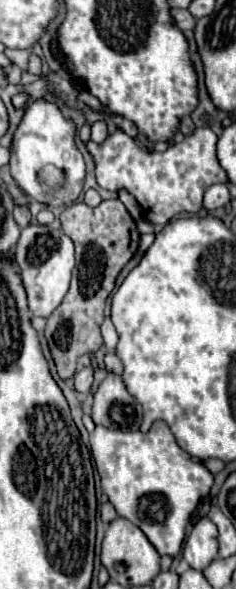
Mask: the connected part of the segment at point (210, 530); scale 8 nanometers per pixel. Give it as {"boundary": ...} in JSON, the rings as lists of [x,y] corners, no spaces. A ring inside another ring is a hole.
{"boundary":[[[201,517],[183,545],[183,559],[191,569],[203,571],[215,557],[217,557],[217,527],[213,521],[209,521],[209,517]]]}

